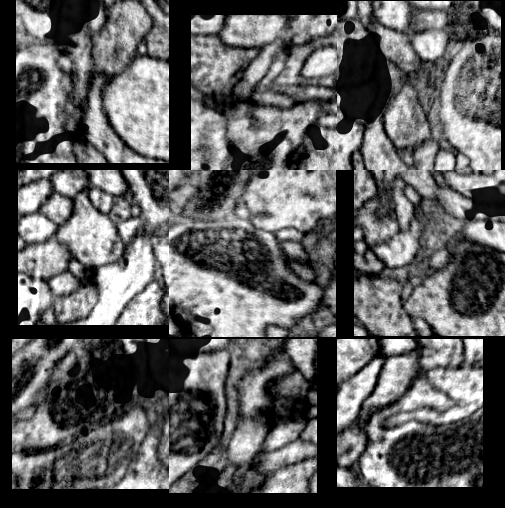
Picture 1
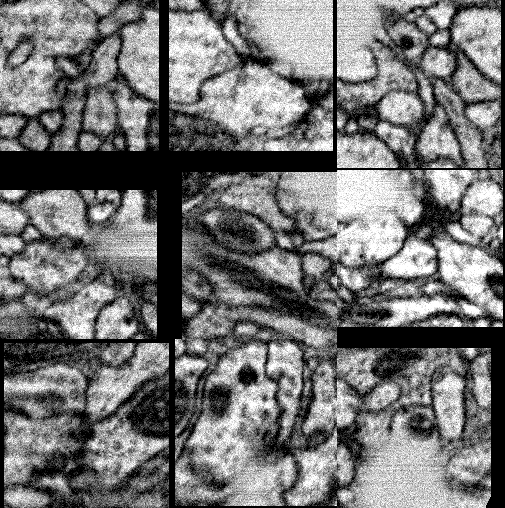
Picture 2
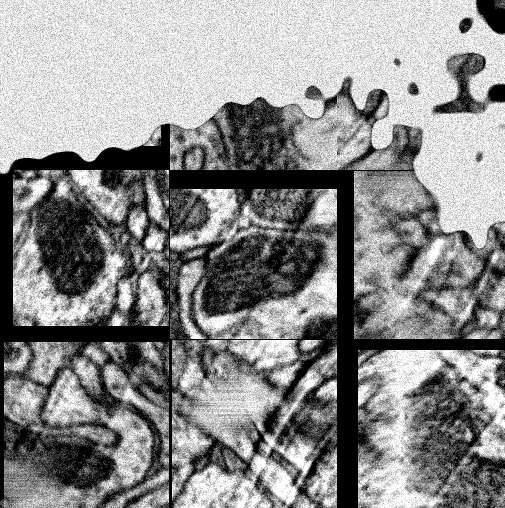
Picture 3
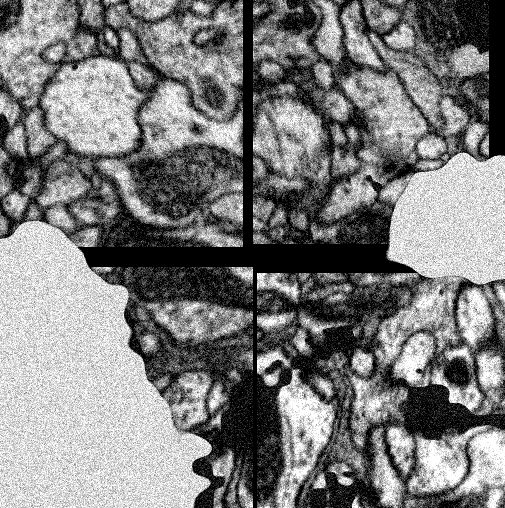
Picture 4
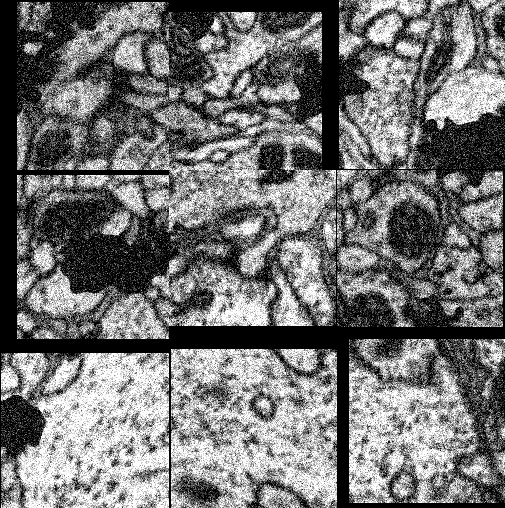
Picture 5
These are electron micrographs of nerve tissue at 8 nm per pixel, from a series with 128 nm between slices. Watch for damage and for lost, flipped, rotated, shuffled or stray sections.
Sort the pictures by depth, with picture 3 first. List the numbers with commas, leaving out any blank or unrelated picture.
3, 1, 2, 4, 5

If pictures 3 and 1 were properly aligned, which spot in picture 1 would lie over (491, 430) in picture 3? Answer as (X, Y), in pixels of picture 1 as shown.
(55, 416)

